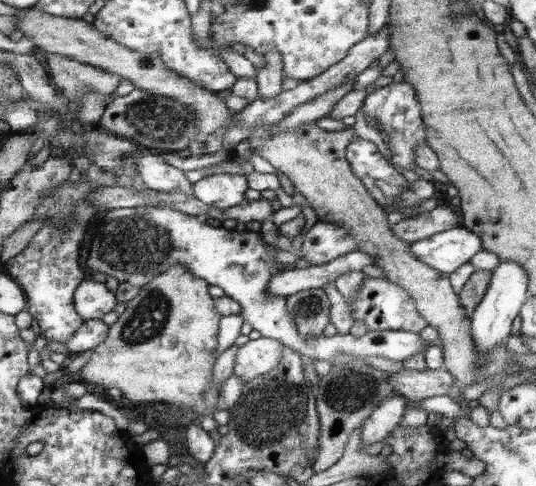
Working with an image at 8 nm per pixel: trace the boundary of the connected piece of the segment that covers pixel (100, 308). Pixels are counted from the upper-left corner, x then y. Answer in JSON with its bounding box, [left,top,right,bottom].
[75,277,117,320]

